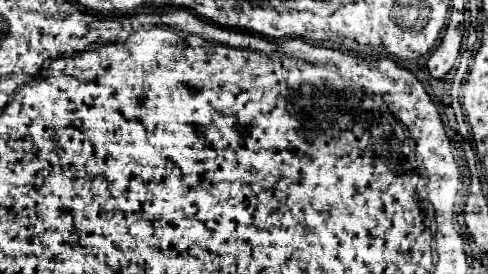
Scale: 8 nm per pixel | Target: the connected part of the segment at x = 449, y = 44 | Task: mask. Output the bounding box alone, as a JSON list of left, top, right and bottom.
[427,24,464,80]

